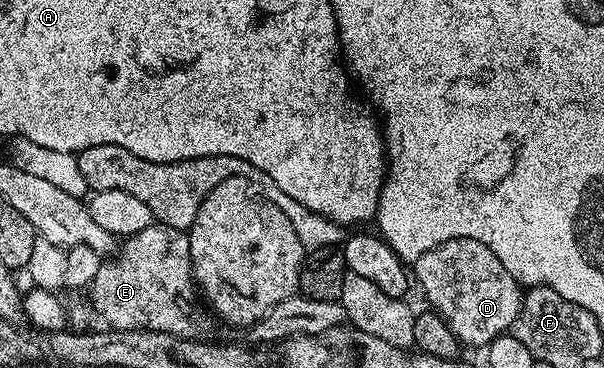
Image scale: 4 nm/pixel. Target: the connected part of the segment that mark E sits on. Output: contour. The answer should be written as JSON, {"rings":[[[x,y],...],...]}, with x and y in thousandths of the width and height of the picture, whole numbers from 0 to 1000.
{"rings":[[[253,609],[204,649],[195,688],[162,728],[149,796],[154,845],[164,861],[167,853],[184,894],[281,902],[288,913],[333,924],[349,910],[344,905],[353,867],[318,750],[315,652],[295,620]]]}

